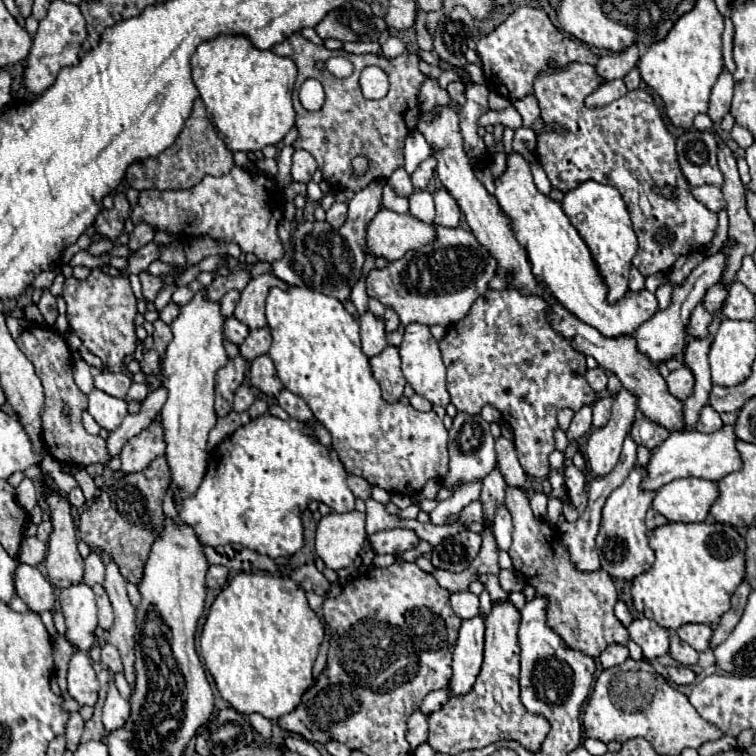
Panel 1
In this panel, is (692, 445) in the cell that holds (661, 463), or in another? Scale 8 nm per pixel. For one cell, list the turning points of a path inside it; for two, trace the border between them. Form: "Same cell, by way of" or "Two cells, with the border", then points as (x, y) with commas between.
Same cell, by way of (674, 448)

